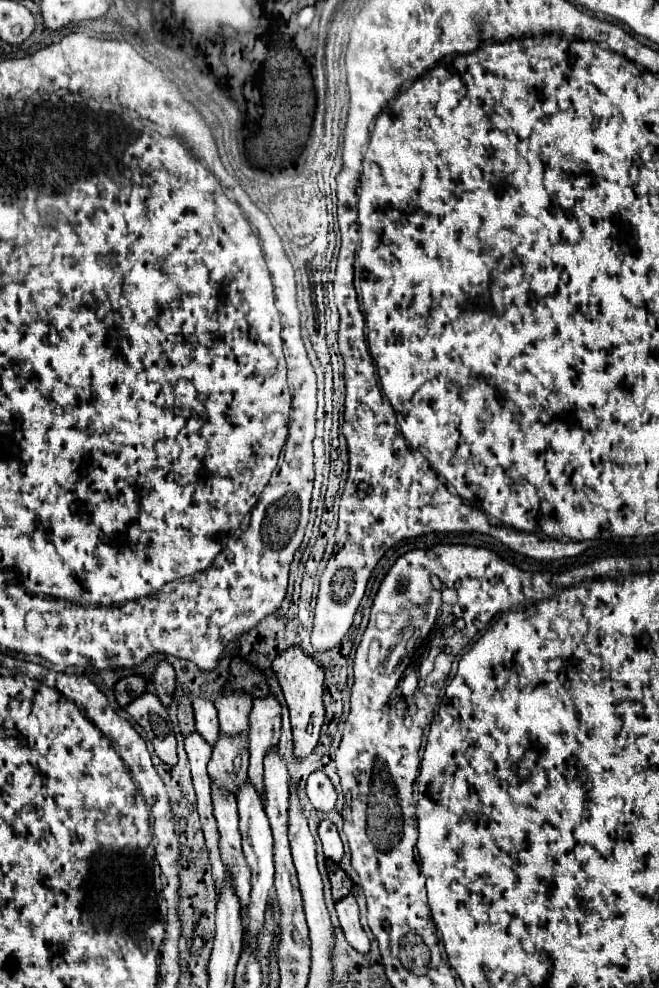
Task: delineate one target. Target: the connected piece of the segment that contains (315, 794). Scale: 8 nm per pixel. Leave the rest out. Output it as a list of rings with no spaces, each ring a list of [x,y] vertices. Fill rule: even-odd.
[[[314,771],[314,773],[308,777],[306,793],[308,793],[310,803],[312,803],[318,811],[328,813],[328,811],[332,811],[334,805],[336,805],[334,785],[330,783],[330,779],[326,777],[324,771]]]

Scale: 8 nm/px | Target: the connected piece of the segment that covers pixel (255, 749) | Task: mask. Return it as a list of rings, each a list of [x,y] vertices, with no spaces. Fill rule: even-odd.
[[[270,695],[266,699],[254,699],[254,707],[250,713],[250,769],[248,769],[248,779],[260,793],[264,801],[264,757],[272,747],[278,747],[280,743],[280,729],[282,729],[282,719],[280,719],[280,705],[278,701]]]

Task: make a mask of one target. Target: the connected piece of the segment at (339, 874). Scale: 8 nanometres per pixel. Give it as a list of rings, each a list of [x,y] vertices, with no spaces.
[[[328,861],[328,877],[332,883],[332,897],[334,901],[340,901],[342,897],[346,897],[352,889],[352,879],[334,863]]]

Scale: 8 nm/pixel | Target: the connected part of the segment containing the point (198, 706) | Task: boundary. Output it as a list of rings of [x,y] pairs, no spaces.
[[[192,697],[194,703],[194,715],[196,715],[196,731],[208,741],[208,745],[214,745],[218,741],[218,711],[212,701],[204,701],[202,697]]]

